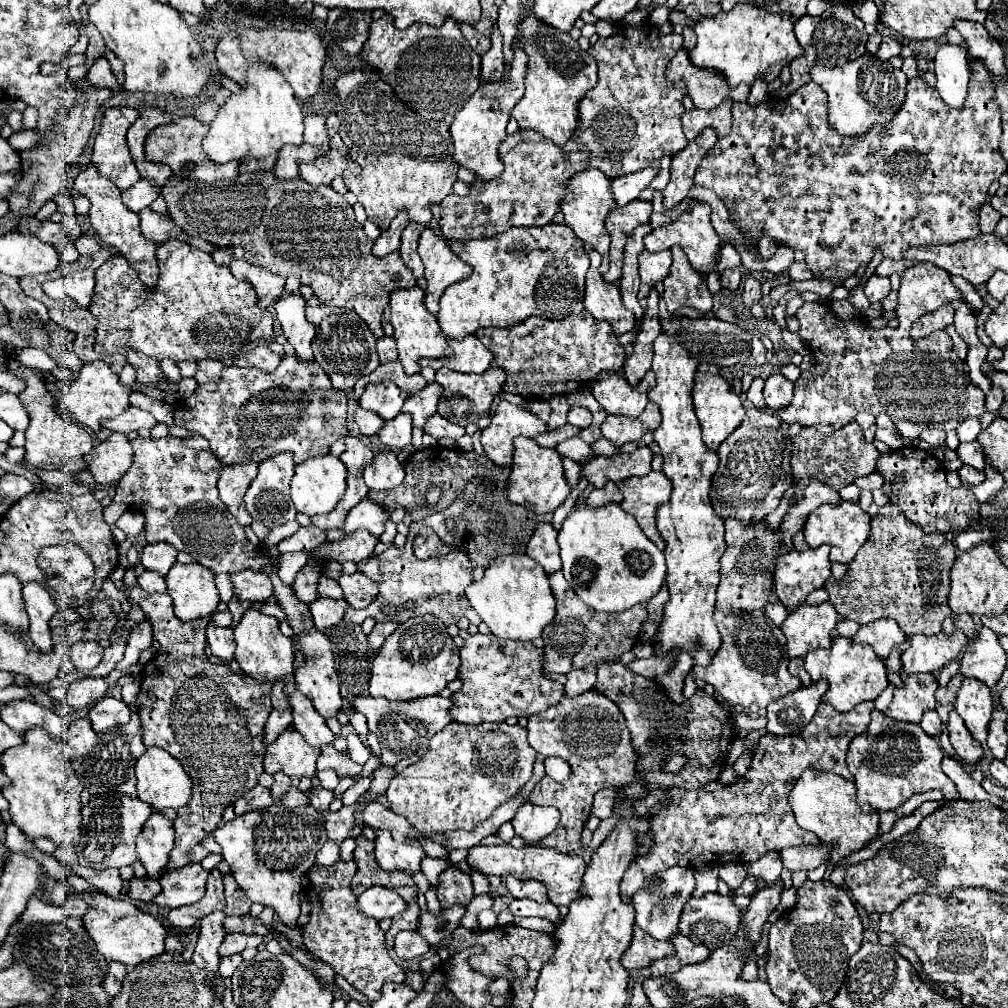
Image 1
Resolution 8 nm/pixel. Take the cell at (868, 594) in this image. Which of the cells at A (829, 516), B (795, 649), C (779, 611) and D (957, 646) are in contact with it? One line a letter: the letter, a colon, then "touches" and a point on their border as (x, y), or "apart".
A: touches (863, 543)
B: touches (834, 608)
C: apart
D: touches (924, 635)

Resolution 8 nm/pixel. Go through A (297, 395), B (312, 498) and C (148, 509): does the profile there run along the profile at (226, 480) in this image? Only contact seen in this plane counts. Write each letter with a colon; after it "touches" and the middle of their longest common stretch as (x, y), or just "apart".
A: touches (241, 463)
B: apart
C: touches (223, 501)

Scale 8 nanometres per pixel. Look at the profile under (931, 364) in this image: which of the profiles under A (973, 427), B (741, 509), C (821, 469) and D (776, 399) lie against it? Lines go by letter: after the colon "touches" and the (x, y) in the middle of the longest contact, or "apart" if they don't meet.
A: touches (966, 419)
B: touches (779, 420)
C: touches (835, 430)
D: touches (790, 401)

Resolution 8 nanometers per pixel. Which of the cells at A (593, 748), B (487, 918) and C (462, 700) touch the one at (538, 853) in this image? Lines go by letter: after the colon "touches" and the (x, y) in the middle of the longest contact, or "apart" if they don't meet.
A: touches (555, 849)
B: apart
C: apart

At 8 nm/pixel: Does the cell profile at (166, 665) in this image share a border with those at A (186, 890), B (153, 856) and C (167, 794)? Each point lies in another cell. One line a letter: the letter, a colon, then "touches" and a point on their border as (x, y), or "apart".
A: touches (177, 868)
B: touches (172, 847)
C: touches (183, 769)

